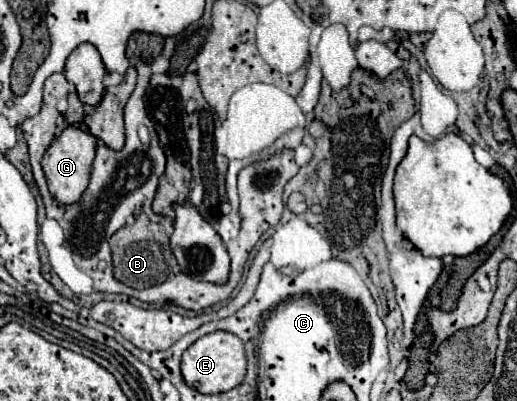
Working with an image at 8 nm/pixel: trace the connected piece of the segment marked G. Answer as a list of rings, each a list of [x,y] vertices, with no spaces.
[[[68,125],[60,137],[54,139],[54,143],[48,147],[42,159],[42,169],[48,179],[48,189],[50,193],[64,205],[76,203],[84,189],[88,187],[90,179],[90,169],[94,161],[94,151],[96,151],[96,137],[78,129],[76,125]]]

